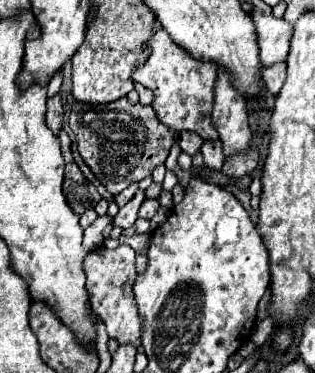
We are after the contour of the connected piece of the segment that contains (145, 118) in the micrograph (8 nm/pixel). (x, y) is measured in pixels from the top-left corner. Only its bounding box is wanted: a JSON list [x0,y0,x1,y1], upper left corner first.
[69,98,177,194]

